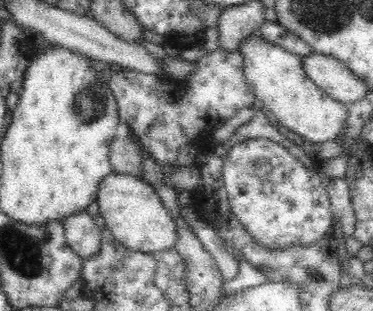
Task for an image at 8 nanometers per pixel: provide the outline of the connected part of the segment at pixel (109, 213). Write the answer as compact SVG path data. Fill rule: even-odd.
M109 173L101 179L96 192L96 202L106 227L119 241L132 251L143 253L173 247L176 241L176 226L172 216L164 207L160 196L141 176L129 173Z

